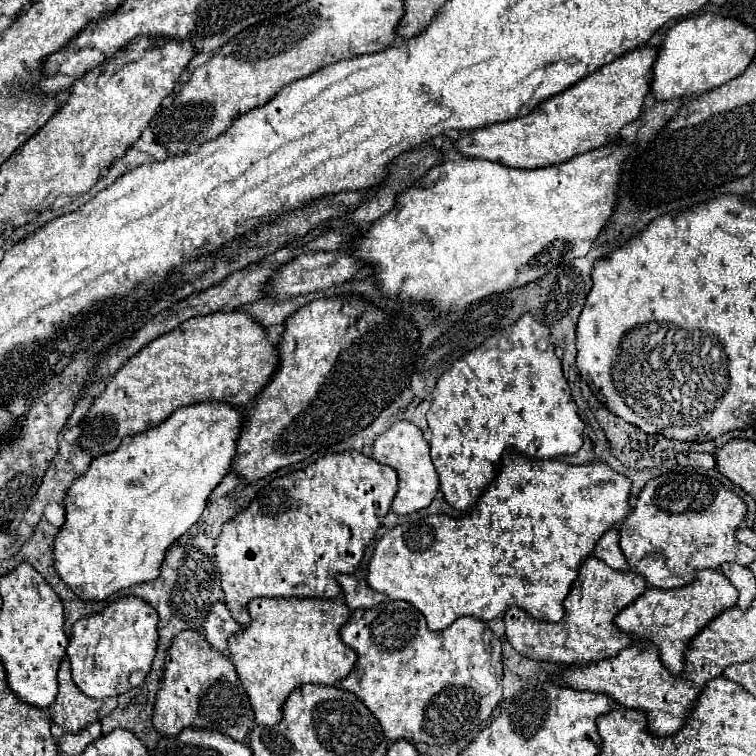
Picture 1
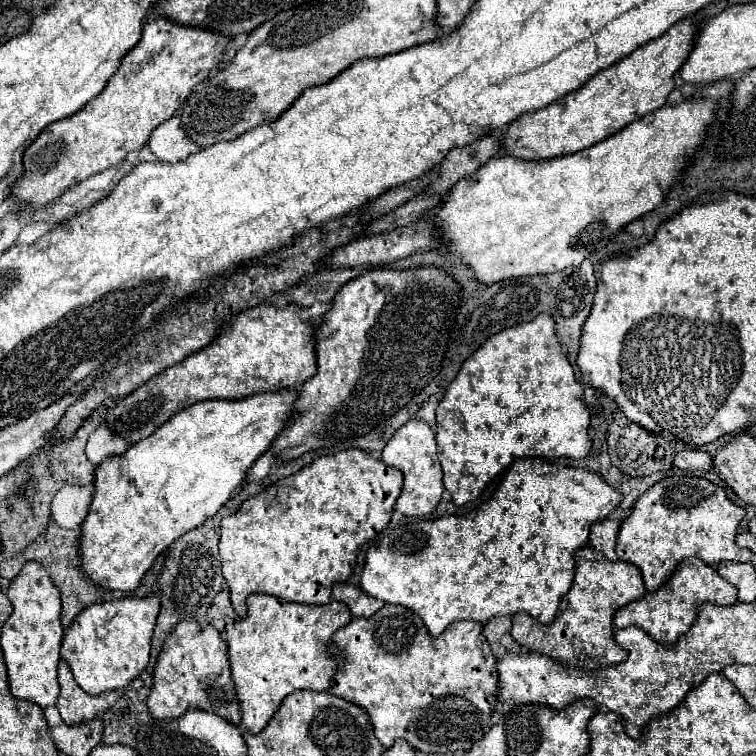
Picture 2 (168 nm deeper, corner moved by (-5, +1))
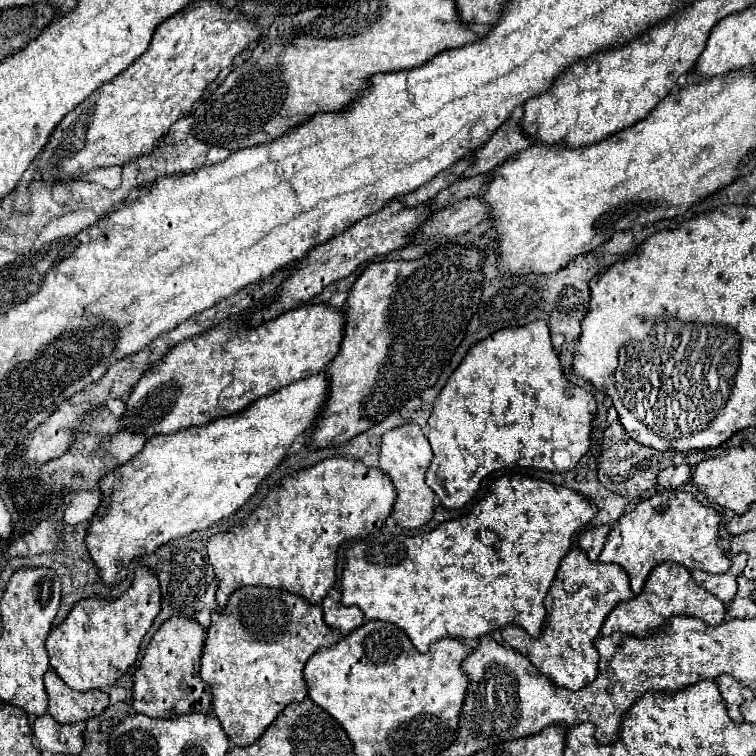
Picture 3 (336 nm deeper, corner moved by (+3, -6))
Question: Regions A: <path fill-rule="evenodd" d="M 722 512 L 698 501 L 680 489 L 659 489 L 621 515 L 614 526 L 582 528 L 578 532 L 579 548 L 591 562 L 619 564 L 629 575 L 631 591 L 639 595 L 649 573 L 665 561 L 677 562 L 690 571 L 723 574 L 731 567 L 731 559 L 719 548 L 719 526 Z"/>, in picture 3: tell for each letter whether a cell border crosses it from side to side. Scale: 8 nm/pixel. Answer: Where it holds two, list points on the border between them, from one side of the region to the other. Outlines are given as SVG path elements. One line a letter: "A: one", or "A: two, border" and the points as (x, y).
A: two, border (610, 527), (602, 550), (598, 554), (598, 561)

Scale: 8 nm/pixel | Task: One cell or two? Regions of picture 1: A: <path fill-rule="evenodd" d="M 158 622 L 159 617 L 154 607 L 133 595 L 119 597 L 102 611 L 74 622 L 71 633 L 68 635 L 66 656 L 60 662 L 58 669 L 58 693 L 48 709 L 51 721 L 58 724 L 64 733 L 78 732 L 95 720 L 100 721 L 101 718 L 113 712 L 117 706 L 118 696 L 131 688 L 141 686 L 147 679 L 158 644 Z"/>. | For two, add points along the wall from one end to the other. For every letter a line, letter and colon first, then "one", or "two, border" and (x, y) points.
A: two, border (65, 656), (69, 660), (71, 680), (83, 693), (93, 698), (116, 697)

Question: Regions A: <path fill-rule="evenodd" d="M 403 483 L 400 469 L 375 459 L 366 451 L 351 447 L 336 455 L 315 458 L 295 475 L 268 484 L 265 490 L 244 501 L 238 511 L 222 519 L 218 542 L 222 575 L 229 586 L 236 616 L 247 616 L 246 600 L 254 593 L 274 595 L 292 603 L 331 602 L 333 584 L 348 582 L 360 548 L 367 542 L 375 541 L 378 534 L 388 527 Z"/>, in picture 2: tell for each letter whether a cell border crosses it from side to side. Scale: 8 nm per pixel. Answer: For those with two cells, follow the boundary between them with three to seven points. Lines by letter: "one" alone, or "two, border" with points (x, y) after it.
A: one

